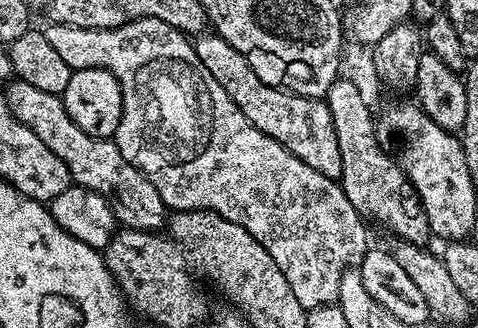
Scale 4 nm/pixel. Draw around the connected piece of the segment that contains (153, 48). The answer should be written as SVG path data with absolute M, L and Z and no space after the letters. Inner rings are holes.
M154 17L126 21L117 29L88 29L87 27L67 27L52 23L46 24L46 26L44 26L43 32L47 43L51 43L52 49L65 60L67 67L71 67L73 70L106 69L111 71L111 75L115 75L115 79L119 79L123 91L123 115L119 119L119 127L115 134L117 146L123 159L127 159L127 163L134 165L142 175L151 179L151 183L155 183L155 191L159 191L159 199L163 199L166 210L186 213L192 209L206 209L212 213L223 215L223 219L231 219L231 223L239 223L239 227L248 231L265 248L267 255L271 255L271 259L275 259L279 271L283 271L283 279L287 279L287 283L291 283L291 291L295 291L295 299L299 299L299 303L306 311L334 304L338 300L340 280L343 279L345 271L350 267L360 266L361 260L371 248L369 233L365 230L366 218L362 217L359 211L355 211L355 207L351 207L351 199L347 199L347 195L341 190L340 184L334 178L315 171L315 167L307 167L307 163L300 161L294 153L287 151L275 139L263 135L263 131L259 131L259 127L251 124L247 115L243 115L243 111L239 111L239 107L235 107L235 103L229 98L227 91L223 91L223 87L219 87L217 80L211 76L211 71L207 71L207 67L203 67L194 42L186 34L180 33L175 27Z

